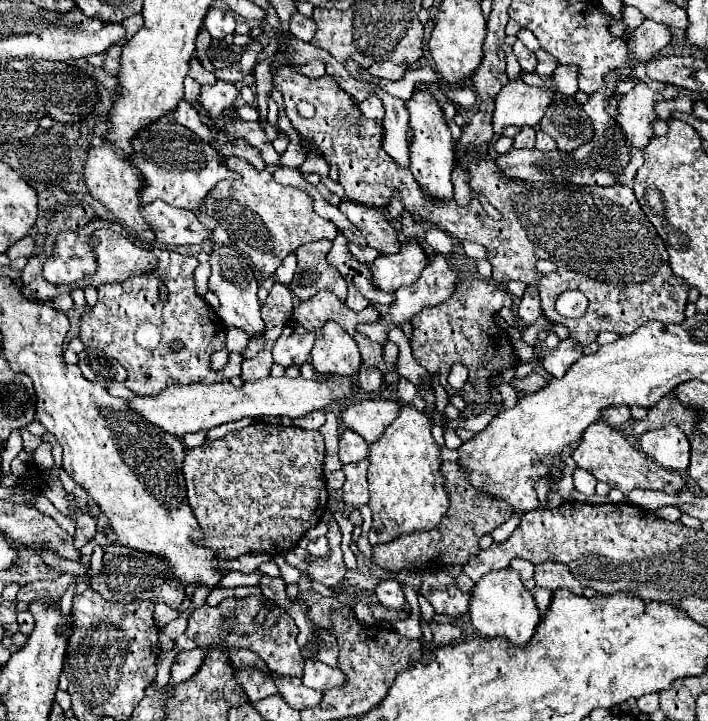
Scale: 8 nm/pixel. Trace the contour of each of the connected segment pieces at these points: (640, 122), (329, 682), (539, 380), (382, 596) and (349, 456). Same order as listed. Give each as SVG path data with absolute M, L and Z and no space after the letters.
M637 80L633 90L619 100L617 122L621 124L627 140L635 148L645 148L653 138L651 122L655 120L655 110L653 110L655 102L667 100L667 98L671 100L673 96L679 96L679 90L681 88L667 84L663 90L655 92L645 82Z
M307 660L305 662L305 672L303 672L303 684L313 690L327 692L331 688L343 688L347 686L347 678L339 668L327 668L325 664L319 664L317 660Z
M529 374L523 380L511 380L511 386L515 386L521 394L529 394L529 392L537 392L539 388L543 388L545 378L539 374Z
M381 580L375 588L375 594L379 598L379 602L385 606L385 608L393 608L393 610L401 610L407 600L405 600L405 594L401 590L401 586L395 582L395 580Z
M345 428L339 442L339 458L343 464L347 462L359 462L367 456L369 444L363 440L361 434L353 432L351 428Z

